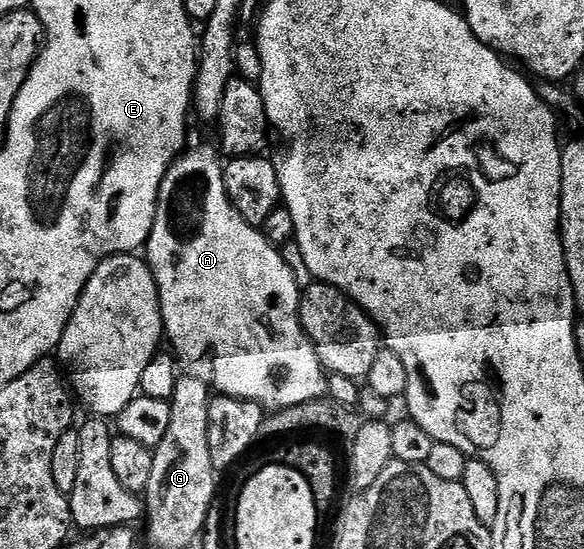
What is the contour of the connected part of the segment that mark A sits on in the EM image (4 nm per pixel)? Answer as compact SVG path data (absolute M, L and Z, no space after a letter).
M188 146L186 150L176 158L175 162L171 164L171 167L167 171L167 175L163 178L163 184L159 190L160 204L167 205L167 203L173 202L174 199L182 193L183 186L185 186L190 179L195 179L198 175L203 175L203 208L199 211L199 228L196 229L195 236L193 236L192 239L182 239L182 237L175 232L174 221L171 220L166 213L156 215L153 229L147 235L145 258L157 283L159 309L161 311L161 317L163 318L163 334L166 342L168 344L171 342L172 348L170 347L170 350L174 352L180 360L199 359L206 351L211 351L212 376L210 375L210 378L213 380L214 390L218 392L220 396L227 396L233 399L248 399L250 402L259 403L260 406L268 412L280 411L289 405L301 405L305 401L324 398L324 396L328 394L329 375L328 372L323 370L323 362L317 357L315 347L309 341L309 337L306 333L303 332L303 326L299 320L299 297L301 289L295 280L295 270L283 260L282 250L268 241L260 228L249 225L249 221L245 221L245 217L241 217L241 213L237 213L237 209L229 201L227 190L225 189L220 152L216 150L214 146L212 147L213 148L190 148L190 146Z

